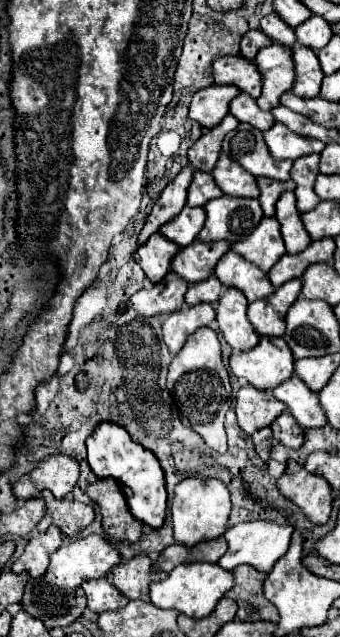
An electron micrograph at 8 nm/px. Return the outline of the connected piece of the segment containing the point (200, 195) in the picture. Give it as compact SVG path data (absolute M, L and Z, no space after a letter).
M194 172L188 188L188 206L206 206L210 200L220 198L222 190L216 186L210 172Z

